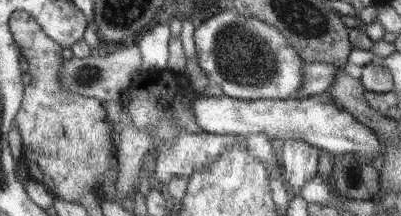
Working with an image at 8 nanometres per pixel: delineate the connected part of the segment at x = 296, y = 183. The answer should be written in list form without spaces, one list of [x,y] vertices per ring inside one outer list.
[[[287,140],[281,150],[280,172],[290,193],[299,194],[302,186],[318,175],[321,150],[301,140]]]

